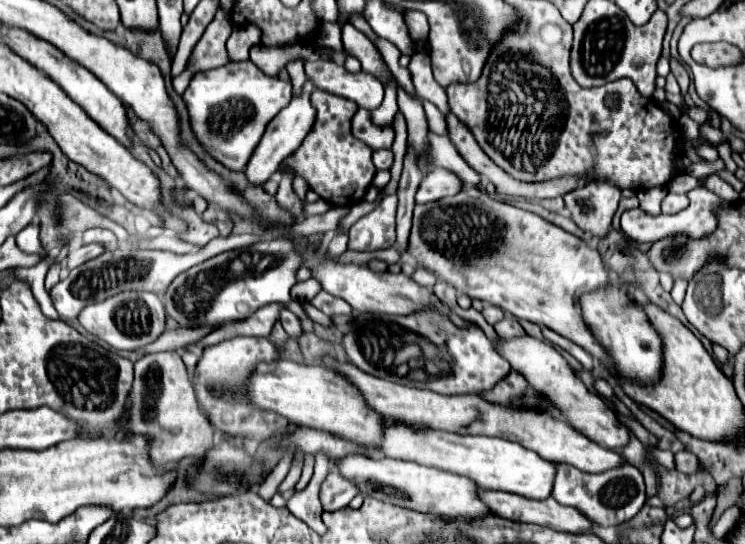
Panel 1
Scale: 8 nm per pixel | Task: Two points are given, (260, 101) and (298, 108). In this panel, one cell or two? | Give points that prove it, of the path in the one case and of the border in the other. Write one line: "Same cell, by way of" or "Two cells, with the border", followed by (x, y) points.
Two cells, with the border (245, 169), (256, 146), (260, 143), (268, 124), (280, 110), (288, 106), (293, 95)

